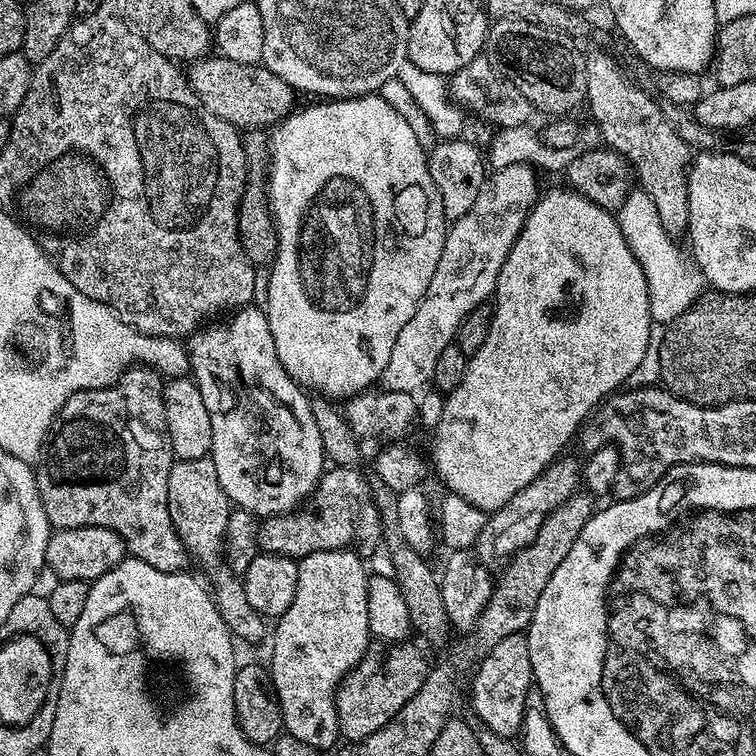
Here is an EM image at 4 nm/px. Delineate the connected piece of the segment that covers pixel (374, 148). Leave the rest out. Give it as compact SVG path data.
M369 94L312 102L316 104L297 107L270 132L267 196L277 232L277 256L268 273L266 311L270 334L274 334L274 350L286 374L290 374L290 378L305 389L336 402L358 396L379 381L386 370L386 362L390 362L390 350L394 350L394 342L398 342L402 326L418 310L426 288L430 286L430 278L434 278L434 269L438 267L438 258L442 258L442 246L448 236L449 225L444 219L442 198L438 194L438 186L434 186L434 178L430 178L428 152L420 145L420 136L412 129L411 122L382 97L380 94Z

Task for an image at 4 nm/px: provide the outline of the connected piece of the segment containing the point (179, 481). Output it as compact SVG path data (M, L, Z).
M208 456L176 460L173 463L168 483L168 505L170 522L174 522L174 530L184 543L184 549L195 563L197 560L208 571L208 576L212 579L210 591L222 622L237 641L258 643L264 636L265 617L260 616L258 610L250 606L250 602L246 602L243 579L238 578L227 563L222 562L230 501L222 490L222 482L218 482L218 470L214 470L214 462Z

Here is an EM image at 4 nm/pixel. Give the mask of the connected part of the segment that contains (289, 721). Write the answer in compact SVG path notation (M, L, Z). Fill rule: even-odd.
M352 550L315 552L301 556L298 560L298 590L294 590L294 602L290 602L290 610L286 610L286 614L275 621L276 633L272 636L270 663L272 685L282 714L284 732L298 738L298 742L306 742L306 746L321 750L337 747L340 723L336 713L336 690L370 647L368 577L365 561Z

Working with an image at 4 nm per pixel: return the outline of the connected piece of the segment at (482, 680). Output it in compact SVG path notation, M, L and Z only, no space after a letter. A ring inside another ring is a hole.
M515 632L502 638L502 642L498 642L498 646L494 646L490 654L486 654L486 658L476 665L470 680L472 712L481 720L479 723L483 727L494 733L511 738L519 737L526 694L533 687L528 638L524 632Z

